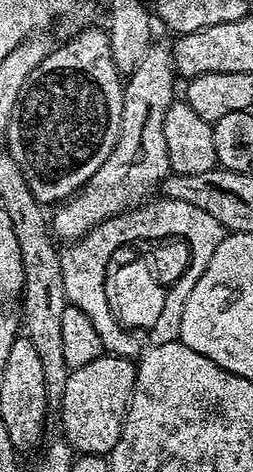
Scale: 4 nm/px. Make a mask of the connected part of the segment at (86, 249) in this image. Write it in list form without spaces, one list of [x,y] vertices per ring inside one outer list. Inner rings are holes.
[[[153,198],[138,207],[130,208],[128,212],[122,212],[120,216],[105,220],[81,240],[72,241],[66,247],[69,249],[61,252],[65,299],[72,307],[83,310],[87,318],[91,318],[106,353],[111,354],[109,324],[113,316],[105,316],[105,296],[101,296],[101,268],[105,268],[105,256],[109,256],[109,252],[113,252],[121,240],[129,240],[129,236],[161,236],[161,232],[181,232],[181,236],[189,236],[189,240],[193,240],[193,256],[198,266],[204,265],[211,258],[209,248],[219,246],[227,234],[226,228],[218,220],[199,210],[199,206],[191,206],[191,202]]]

